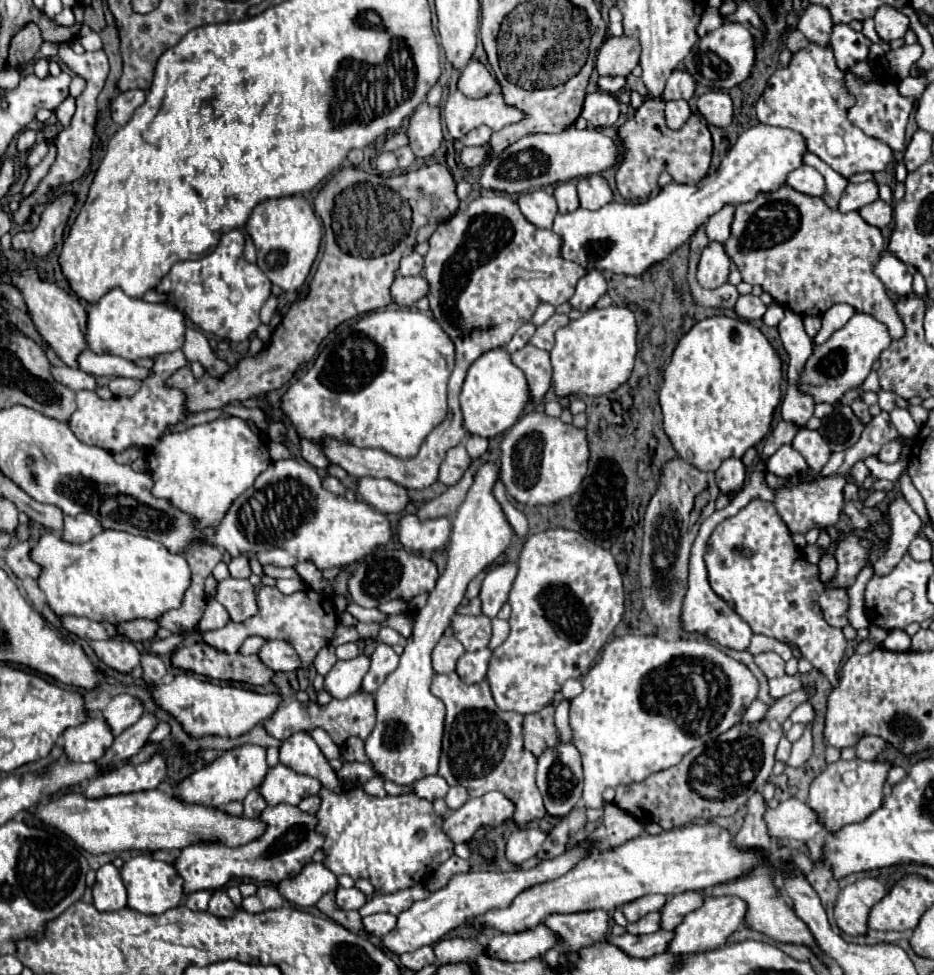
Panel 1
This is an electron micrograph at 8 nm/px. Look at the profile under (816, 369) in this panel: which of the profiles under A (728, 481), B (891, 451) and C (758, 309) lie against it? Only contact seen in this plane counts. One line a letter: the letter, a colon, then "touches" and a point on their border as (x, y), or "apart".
A: apart
B: apart
C: apart

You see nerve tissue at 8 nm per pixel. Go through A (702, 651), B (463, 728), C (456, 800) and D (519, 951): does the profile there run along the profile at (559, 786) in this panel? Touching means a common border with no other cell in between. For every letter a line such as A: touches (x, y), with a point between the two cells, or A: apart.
A: touches (582, 768)
B: touches (538, 788)
C: apart
D: apart

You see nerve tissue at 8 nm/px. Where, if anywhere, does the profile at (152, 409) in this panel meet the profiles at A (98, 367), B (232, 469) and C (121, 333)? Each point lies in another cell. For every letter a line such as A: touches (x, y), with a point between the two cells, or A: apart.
A: touches (148, 376)
B: touches (156, 442)
C: touches (167, 352)

